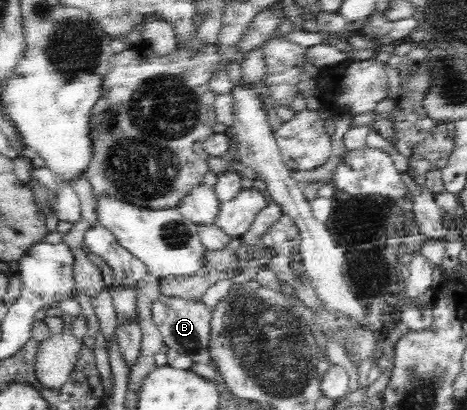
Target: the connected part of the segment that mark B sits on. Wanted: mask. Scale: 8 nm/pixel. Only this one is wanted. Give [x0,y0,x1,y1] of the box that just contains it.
[152,295,214,364]

